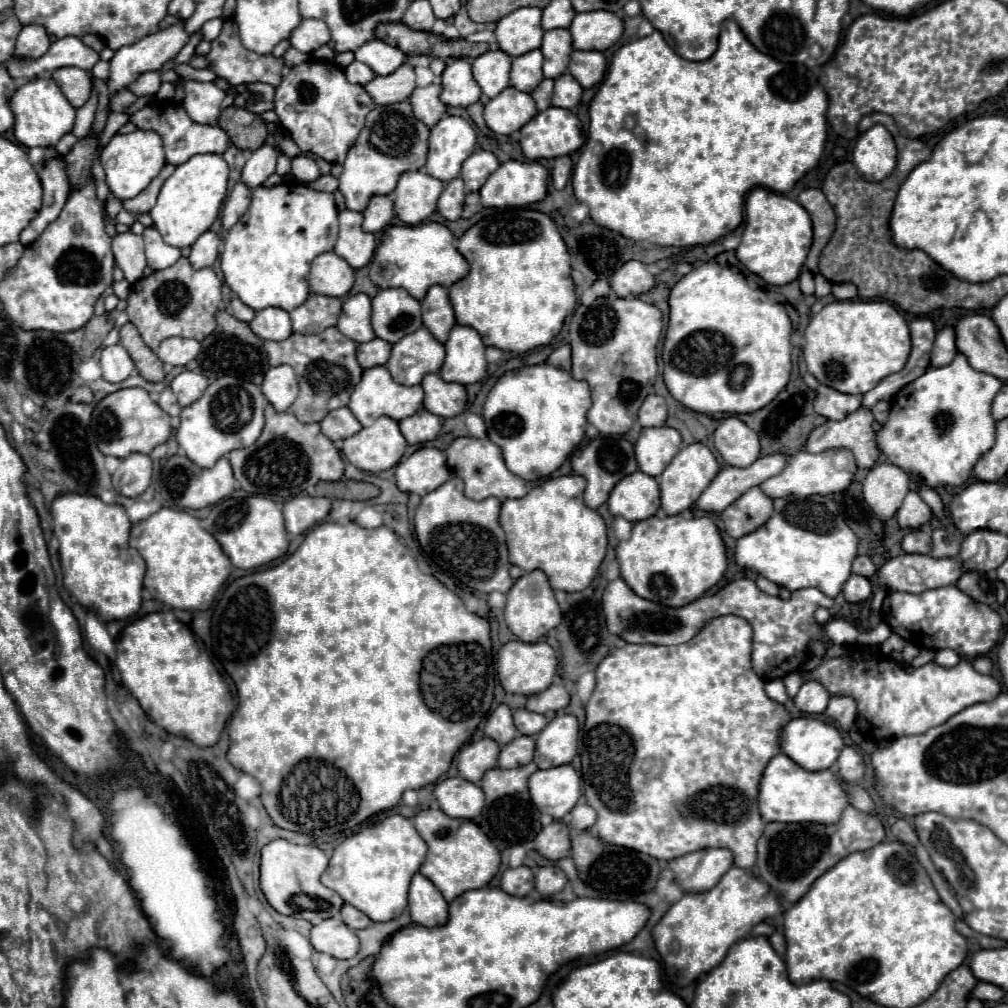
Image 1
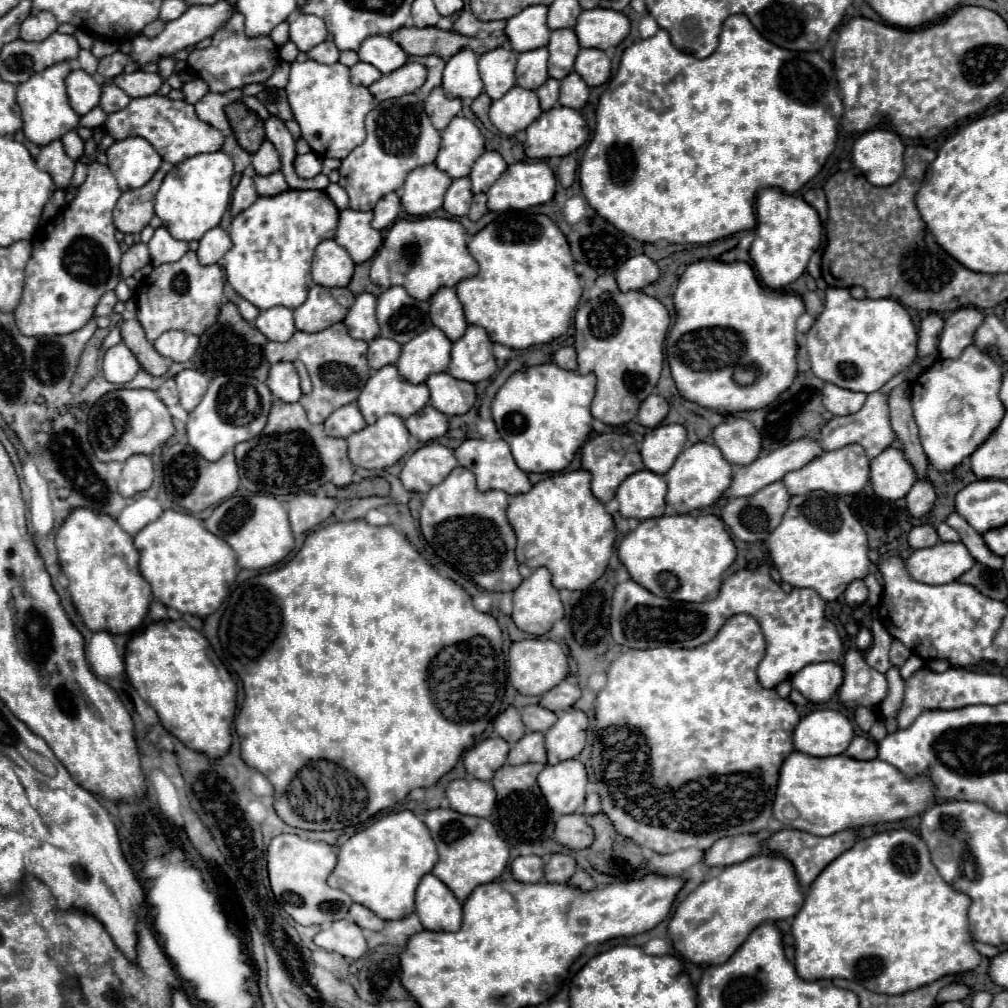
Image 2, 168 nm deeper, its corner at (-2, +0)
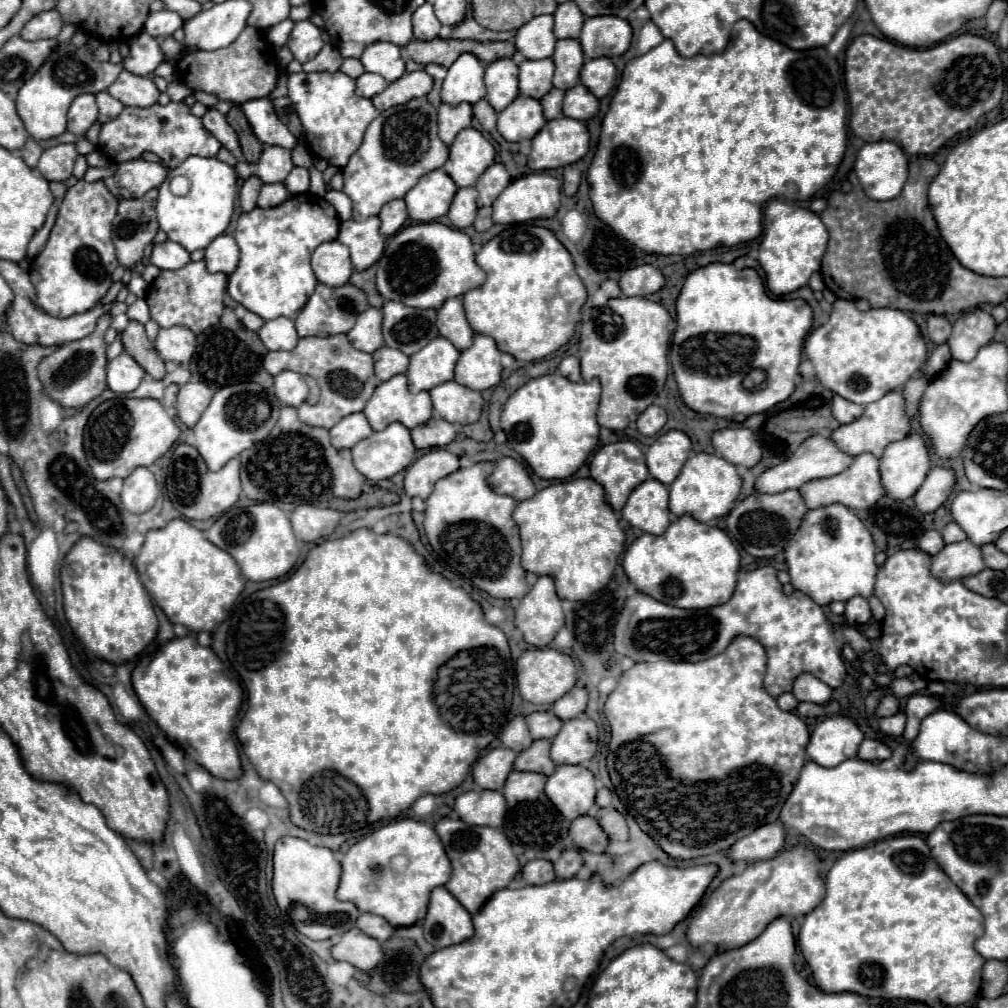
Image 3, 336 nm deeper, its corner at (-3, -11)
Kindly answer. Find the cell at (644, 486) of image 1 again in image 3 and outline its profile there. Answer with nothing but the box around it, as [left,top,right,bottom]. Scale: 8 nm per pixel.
[623,478,669,534]

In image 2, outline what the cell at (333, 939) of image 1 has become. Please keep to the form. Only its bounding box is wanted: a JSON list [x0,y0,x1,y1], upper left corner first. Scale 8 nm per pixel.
[314,919,368,959]

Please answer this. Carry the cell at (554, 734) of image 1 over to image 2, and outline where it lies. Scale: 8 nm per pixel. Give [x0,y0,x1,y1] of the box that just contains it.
[546,709,588,763]

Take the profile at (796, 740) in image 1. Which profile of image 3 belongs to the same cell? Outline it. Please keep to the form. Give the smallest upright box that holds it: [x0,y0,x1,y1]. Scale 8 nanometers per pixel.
[807,714,863,768]

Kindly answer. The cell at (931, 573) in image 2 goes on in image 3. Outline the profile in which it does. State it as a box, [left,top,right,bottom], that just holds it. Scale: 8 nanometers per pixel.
[931,542,985,582]

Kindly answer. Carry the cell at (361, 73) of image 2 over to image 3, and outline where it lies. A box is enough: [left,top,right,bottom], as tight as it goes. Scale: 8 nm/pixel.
[357,72,387,98]

